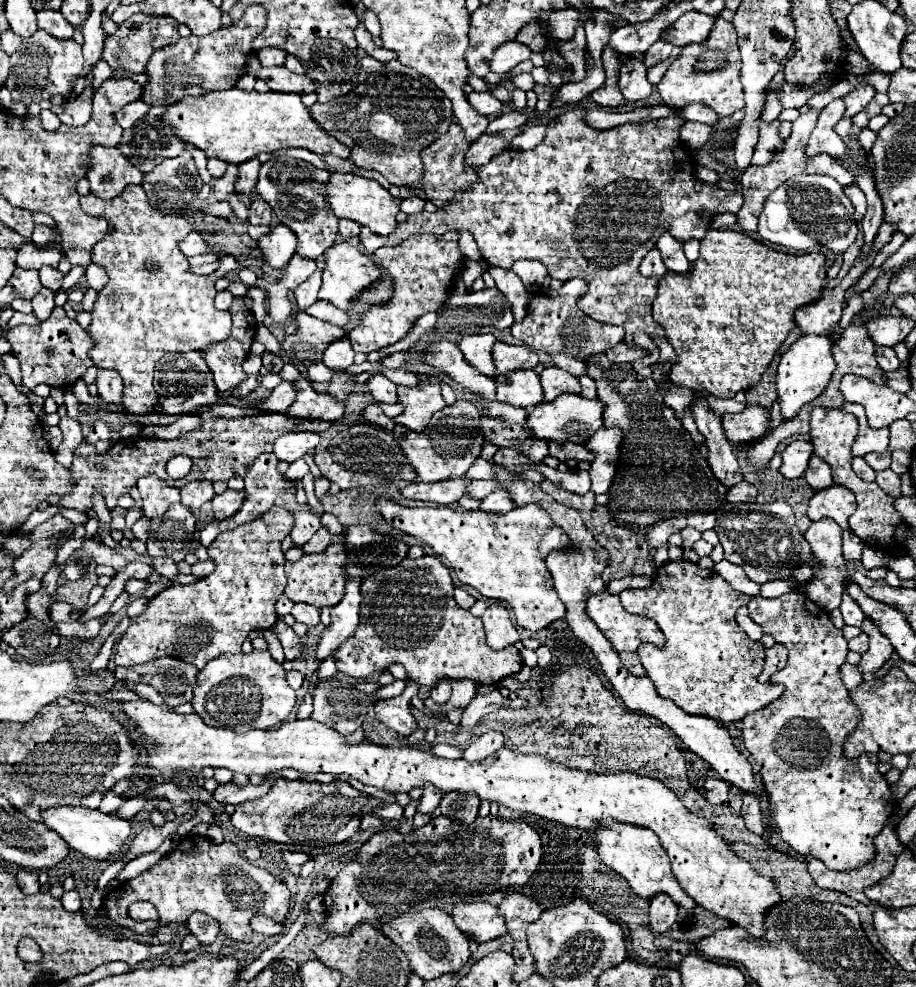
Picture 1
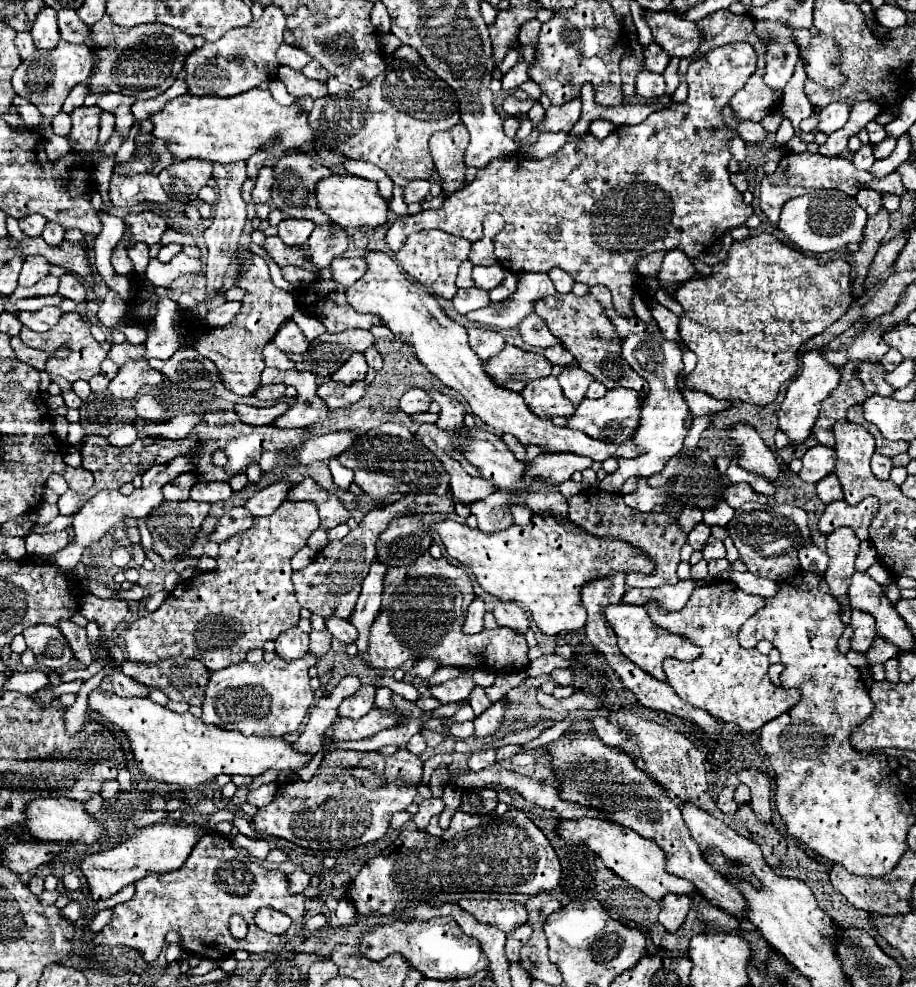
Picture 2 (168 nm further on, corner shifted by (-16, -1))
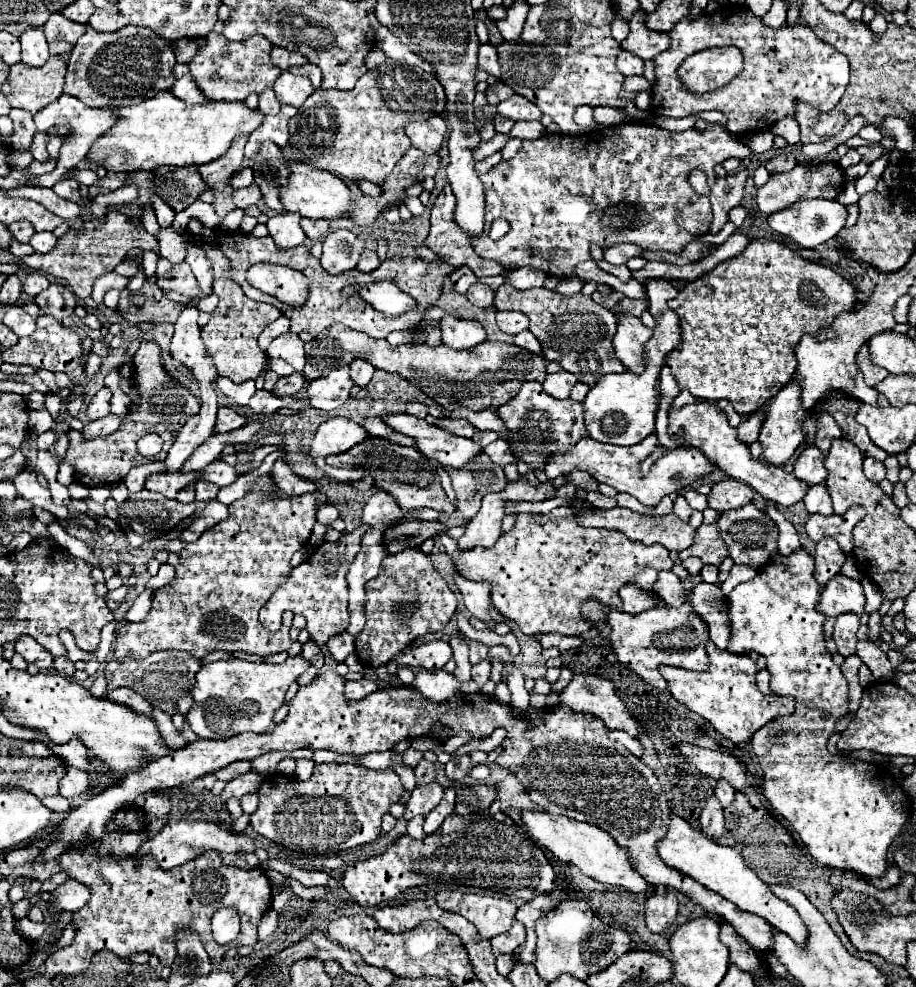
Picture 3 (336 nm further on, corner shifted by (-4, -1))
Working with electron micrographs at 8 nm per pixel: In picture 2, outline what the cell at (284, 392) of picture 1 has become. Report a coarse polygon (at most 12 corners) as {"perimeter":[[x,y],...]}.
{"perimeter":[[284,402],[268,408],[234,406],[240,422],[270,424],[286,410]]}

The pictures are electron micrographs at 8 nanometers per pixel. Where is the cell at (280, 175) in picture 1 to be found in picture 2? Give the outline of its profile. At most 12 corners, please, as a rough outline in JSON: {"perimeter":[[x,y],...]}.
{"perimeter":[[286,154],[272,166],[272,202],[284,216],[334,226],[316,206],[332,174],[316,158]]}

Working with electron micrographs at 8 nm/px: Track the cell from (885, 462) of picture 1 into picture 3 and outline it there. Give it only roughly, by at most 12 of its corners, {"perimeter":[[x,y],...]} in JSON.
{"perimeter":[[888,456],[884,466],[888,470],[886,478],[892,484],[898,482],[898,464],[896,456]]}

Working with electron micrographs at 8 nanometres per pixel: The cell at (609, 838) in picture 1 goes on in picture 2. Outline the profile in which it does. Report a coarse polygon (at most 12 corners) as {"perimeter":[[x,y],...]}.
{"perimeter":[[604,818],[560,820],[582,842],[648,898],[696,892],[664,870],[656,842]]}

